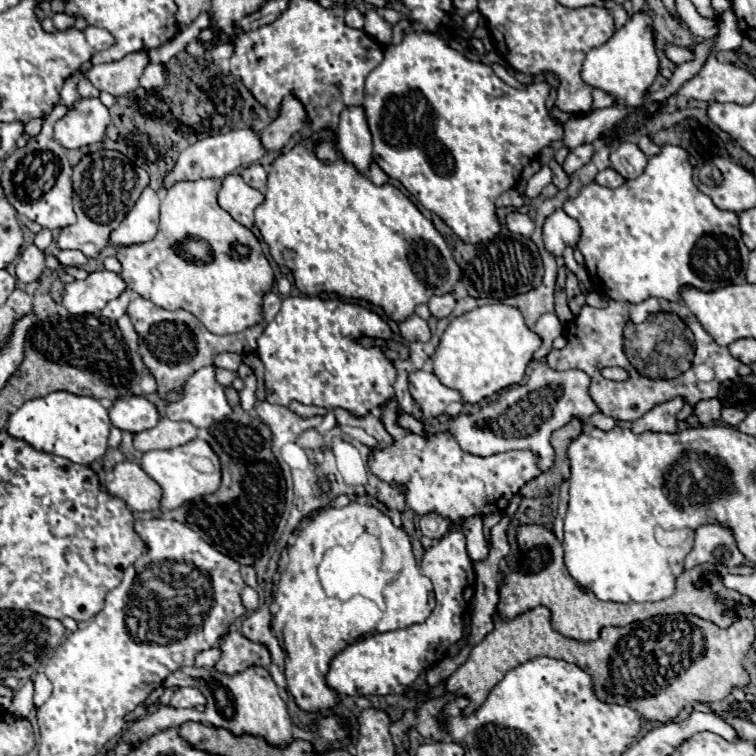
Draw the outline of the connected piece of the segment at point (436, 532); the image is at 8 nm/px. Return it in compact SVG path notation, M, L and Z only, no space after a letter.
M426 514L420 518L420 532L428 538L440 540L450 530L450 520L438 514Z

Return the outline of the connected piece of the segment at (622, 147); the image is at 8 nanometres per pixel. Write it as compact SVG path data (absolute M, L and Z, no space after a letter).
M620 142L616 150L610 154L612 168L624 178L636 178L644 172L648 158L634 142Z

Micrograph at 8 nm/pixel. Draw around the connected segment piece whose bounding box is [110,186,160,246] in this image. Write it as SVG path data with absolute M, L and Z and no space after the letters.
M148 186L122 224L112 232L110 244L140 244L152 240L158 230L158 194Z

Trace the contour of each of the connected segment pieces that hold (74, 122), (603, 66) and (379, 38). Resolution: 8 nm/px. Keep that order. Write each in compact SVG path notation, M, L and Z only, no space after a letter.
M78 98L70 110L66 112L64 118L60 118L54 124L54 138L64 146L64 148L82 148L94 142L100 142L104 136L106 126L110 124L110 114L108 108L100 102L100 98Z
M636 12L620 26L612 38L596 48L592 48L582 66L582 78L594 88L606 90L616 96L620 106L636 106L640 108L644 102L644 92L650 88L658 74L658 56L654 48L654 28L652 18L646 12Z
M374 10L366 12L366 34L372 36L378 44L390 44L390 40L392 40L390 24Z

